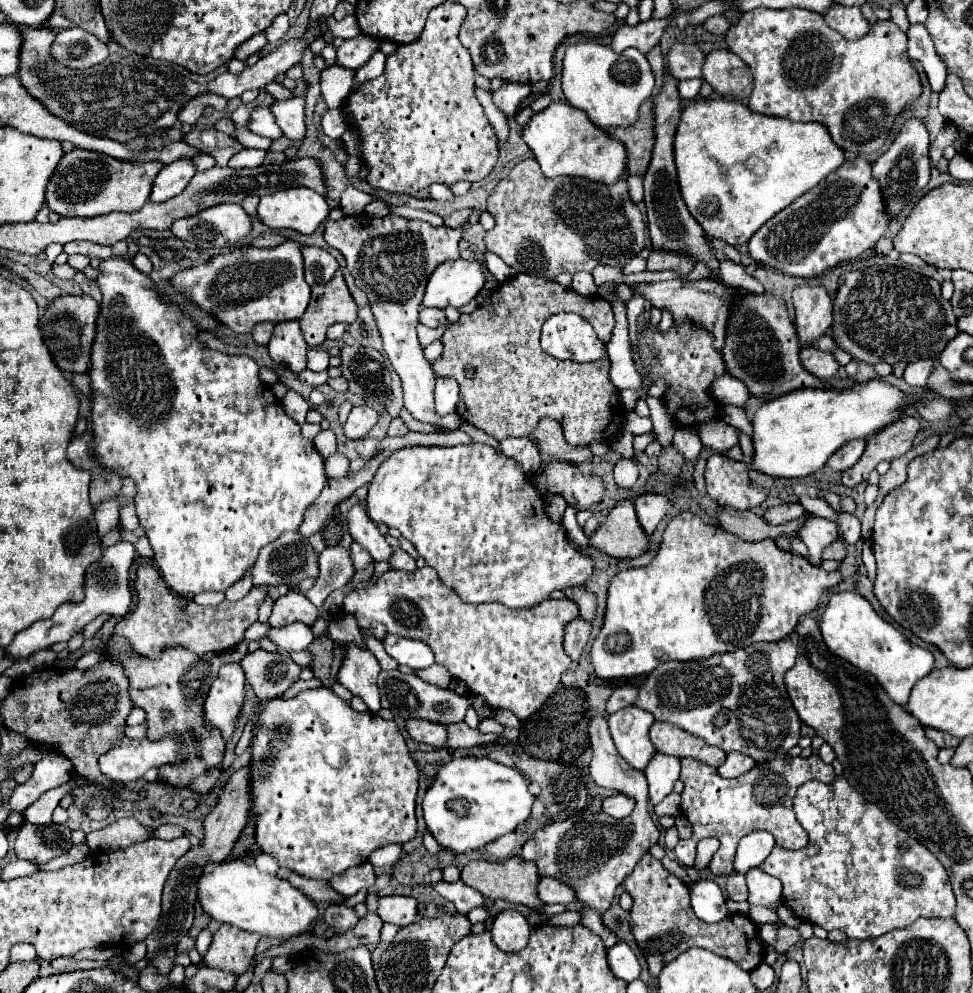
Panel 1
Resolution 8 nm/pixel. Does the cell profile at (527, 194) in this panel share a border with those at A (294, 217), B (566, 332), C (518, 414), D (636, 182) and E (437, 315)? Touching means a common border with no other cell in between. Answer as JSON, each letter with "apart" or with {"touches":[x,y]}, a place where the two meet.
{"A":"apart","B":"apart","C":{"touches":[534,275]},"D":{"touches":[628,190]},"E":"apart"}

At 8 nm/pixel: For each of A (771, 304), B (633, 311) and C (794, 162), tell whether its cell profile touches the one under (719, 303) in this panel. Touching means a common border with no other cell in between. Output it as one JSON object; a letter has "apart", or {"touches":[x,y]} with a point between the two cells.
{"A":{"touches":[728,319]},"B":{"touches":[642,297]},"C":"apart"}

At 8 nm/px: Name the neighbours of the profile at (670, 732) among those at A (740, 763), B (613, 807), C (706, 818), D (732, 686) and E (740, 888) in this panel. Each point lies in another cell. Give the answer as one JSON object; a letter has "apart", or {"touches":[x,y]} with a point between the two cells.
{"A":{"touches":[723,761]},"B":"apart","C":{"touches":[698,761]},"D":{"touches":[692,733]},"E":"apart"}

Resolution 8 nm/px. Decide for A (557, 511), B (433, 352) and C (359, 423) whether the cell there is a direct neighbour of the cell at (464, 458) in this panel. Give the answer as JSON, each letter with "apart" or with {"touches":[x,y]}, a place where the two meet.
{"A":{"touches":[547,515]},"B":"apart","C":"apart"}

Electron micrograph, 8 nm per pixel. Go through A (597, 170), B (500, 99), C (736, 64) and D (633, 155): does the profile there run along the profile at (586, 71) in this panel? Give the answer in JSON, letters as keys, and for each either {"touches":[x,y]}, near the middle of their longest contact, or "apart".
{"A":{"touches":[585,114]},"B":"apart","C":"apart","D":{"touches":[634,120]}}

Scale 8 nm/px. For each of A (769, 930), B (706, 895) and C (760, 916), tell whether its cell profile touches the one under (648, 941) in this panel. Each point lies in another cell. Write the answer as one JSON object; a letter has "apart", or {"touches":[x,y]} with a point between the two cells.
{"A":{"touches":[759,935]},"B":{"touches":[698,916]},"C":{"touches":[752,921]}}

